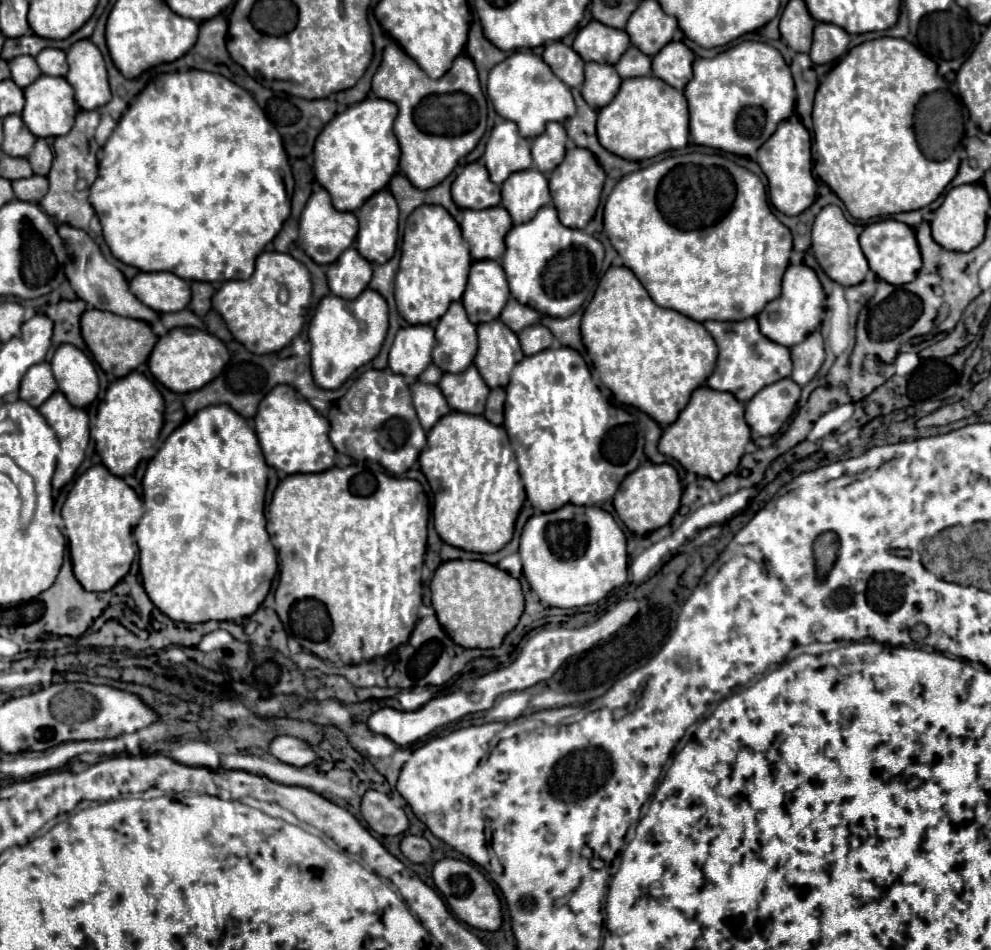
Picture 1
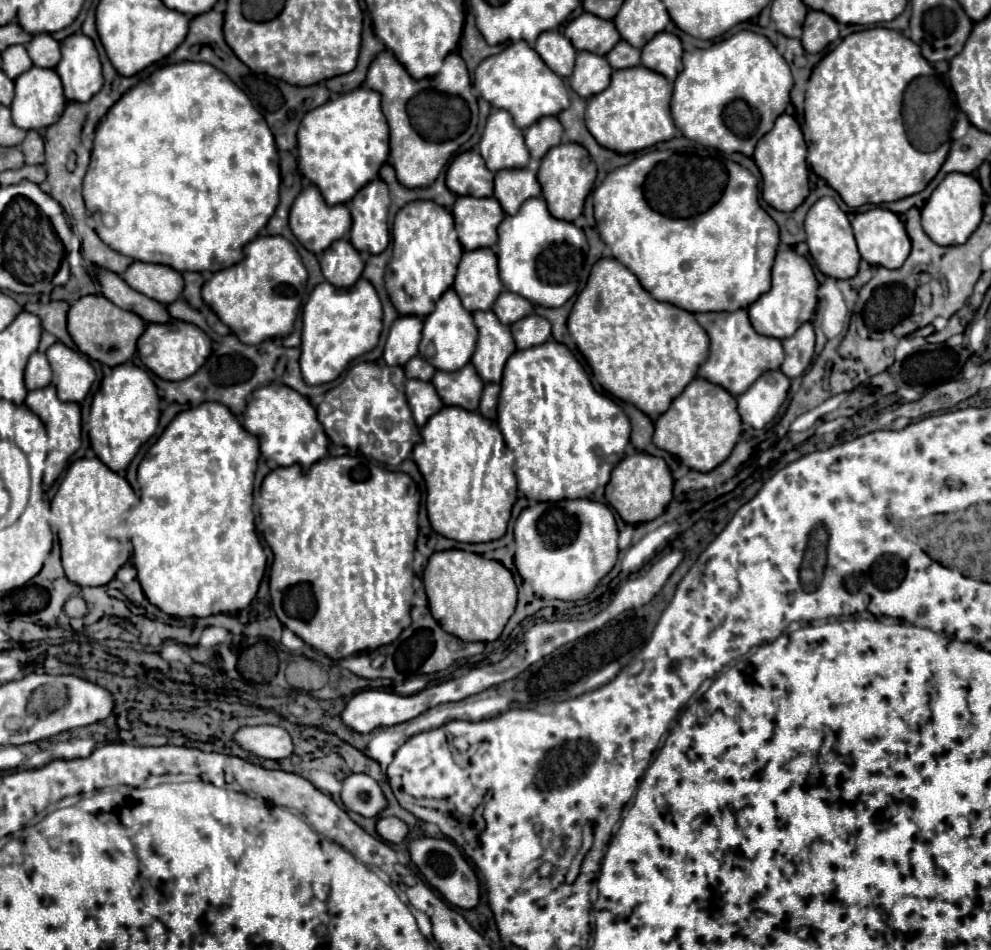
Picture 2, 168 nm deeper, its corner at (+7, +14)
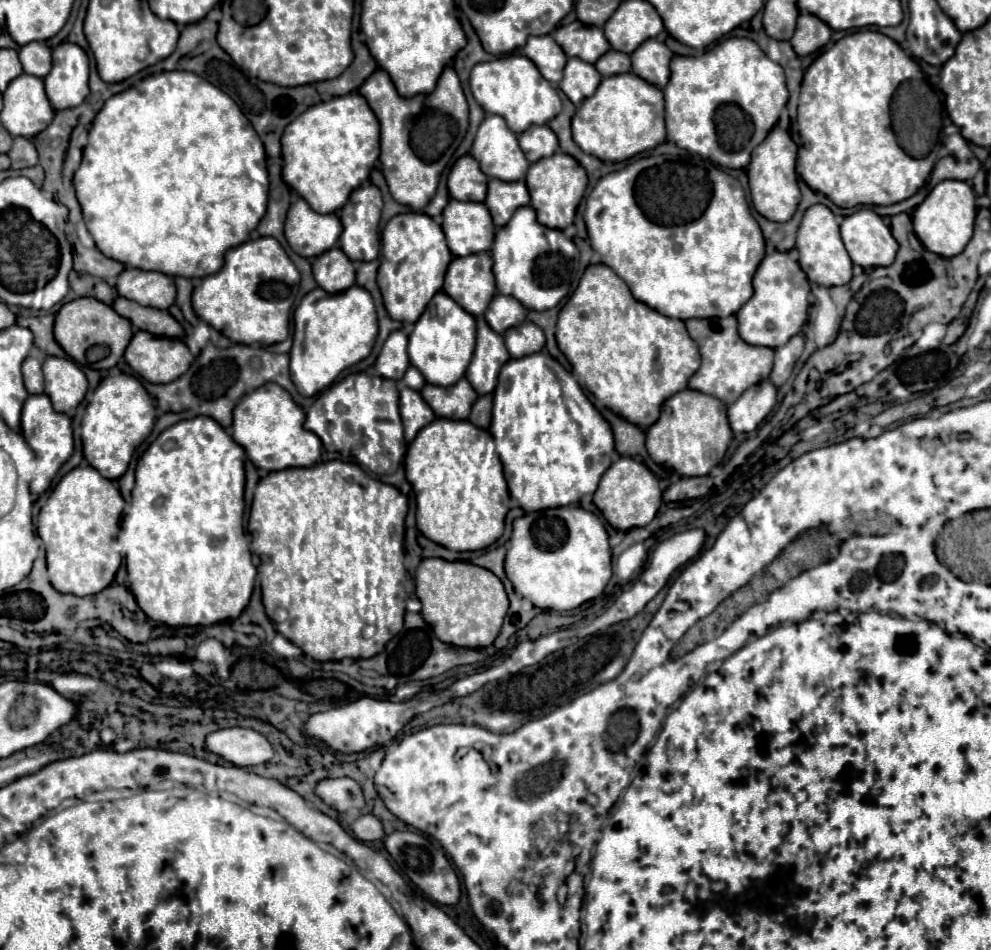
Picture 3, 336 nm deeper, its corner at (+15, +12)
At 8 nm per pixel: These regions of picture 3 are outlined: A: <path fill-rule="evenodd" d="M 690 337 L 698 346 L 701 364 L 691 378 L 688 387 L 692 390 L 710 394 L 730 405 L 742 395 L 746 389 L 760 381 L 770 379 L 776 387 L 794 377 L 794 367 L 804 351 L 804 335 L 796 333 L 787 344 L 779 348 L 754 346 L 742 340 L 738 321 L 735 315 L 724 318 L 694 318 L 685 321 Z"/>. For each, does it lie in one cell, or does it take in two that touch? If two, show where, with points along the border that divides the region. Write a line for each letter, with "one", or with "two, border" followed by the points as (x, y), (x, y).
A: two, border (775, 349), (772, 364), (769, 378)

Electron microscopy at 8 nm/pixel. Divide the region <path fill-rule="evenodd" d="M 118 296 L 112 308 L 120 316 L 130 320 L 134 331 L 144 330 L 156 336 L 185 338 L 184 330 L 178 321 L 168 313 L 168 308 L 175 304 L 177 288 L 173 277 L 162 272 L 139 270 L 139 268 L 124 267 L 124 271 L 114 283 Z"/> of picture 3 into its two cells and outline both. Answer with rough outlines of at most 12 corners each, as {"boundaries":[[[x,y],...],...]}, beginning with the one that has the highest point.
{"boundaries":[[[124,267],[114,283],[127,300],[168,310],[173,277]],[[120,295],[112,308],[134,331],[185,338],[168,310],[142,306]]]}

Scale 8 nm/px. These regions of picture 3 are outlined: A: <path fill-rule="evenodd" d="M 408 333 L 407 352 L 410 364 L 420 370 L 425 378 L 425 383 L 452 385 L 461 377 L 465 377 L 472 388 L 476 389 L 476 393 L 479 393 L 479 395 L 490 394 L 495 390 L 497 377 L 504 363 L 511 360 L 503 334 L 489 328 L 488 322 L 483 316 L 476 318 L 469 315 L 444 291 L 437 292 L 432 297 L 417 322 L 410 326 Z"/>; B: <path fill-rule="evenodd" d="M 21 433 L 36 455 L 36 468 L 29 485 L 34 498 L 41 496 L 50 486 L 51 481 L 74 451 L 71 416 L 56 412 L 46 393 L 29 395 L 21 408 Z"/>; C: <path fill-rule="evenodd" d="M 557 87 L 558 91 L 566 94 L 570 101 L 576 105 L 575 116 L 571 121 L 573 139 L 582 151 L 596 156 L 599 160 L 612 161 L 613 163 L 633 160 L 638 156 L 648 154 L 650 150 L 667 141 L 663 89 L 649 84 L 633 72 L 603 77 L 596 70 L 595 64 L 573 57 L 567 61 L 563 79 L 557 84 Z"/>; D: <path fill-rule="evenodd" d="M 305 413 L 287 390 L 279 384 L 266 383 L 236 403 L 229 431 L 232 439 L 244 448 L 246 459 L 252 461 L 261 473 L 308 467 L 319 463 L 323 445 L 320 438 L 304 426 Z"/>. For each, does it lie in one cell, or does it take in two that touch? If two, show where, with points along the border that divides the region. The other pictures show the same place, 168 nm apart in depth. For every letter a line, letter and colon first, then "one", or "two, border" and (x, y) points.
A: two, border (476, 318), (474, 320), (476, 330), (475, 343), (472, 355), (464, 369), (465, 376)
B: one
C: two, border (603, 77), (593, 94), (576, 106)
D: one

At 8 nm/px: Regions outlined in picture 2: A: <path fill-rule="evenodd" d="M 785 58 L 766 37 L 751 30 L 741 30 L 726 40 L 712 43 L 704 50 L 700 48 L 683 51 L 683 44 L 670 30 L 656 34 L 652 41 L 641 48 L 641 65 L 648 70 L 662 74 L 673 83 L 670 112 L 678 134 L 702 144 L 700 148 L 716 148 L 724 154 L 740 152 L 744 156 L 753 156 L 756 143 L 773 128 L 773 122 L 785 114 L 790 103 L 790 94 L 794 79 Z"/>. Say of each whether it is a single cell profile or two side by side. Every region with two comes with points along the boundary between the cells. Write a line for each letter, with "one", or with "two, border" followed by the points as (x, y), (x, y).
A: two, border (683, 51), (682, 67), (673, 82)

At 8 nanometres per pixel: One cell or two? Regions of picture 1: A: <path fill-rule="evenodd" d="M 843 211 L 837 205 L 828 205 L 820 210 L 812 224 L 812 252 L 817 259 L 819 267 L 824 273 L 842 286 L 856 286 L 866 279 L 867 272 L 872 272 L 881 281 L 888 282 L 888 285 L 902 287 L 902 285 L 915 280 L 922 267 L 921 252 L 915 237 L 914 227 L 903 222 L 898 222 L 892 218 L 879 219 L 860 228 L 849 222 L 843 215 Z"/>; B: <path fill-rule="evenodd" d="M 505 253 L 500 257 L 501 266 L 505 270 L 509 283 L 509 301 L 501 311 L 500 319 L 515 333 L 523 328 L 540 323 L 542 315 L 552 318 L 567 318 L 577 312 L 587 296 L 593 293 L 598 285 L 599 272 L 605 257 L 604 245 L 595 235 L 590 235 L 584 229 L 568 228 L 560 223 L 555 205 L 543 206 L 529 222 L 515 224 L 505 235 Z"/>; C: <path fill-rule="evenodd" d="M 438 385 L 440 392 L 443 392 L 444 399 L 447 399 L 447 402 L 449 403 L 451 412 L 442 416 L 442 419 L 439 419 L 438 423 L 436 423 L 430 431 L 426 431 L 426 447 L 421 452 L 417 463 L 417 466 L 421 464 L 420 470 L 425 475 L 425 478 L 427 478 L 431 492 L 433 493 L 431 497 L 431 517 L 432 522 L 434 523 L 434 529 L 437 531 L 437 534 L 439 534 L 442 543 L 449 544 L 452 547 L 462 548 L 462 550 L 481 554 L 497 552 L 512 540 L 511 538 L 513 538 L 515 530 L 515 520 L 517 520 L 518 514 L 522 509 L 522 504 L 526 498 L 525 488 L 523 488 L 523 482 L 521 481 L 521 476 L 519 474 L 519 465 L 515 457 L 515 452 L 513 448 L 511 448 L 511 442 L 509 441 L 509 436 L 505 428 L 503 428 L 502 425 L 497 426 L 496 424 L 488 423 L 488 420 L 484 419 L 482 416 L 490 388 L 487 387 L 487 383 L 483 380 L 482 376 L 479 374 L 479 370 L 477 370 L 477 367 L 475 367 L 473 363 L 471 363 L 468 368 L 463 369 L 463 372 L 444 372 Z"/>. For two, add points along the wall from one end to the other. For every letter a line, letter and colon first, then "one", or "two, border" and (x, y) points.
A: two, border (859, 229), (858, 241), (860, 250), (870, 268)
B: two, border (511, 296), (519, 302), (534, 308), (541, 315)
C: two, border (451, 411), (467, 411), (471, 414), (481, 415)

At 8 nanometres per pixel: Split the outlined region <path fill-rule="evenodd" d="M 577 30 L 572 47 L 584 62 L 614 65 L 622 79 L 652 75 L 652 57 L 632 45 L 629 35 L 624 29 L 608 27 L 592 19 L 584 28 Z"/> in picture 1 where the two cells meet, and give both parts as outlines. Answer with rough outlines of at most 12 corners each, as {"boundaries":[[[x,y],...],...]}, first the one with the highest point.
{"boundaries":[[[594,19],[572,47],[584,62],[615,65],[632,46],[624,29]],[[632,45],[614,67],[622,79],[652,75],[652,57]]]}

